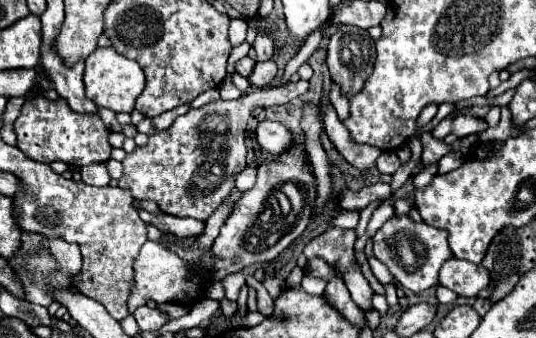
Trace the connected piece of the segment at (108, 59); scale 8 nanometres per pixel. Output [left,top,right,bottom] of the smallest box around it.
[85,48,145,112]

